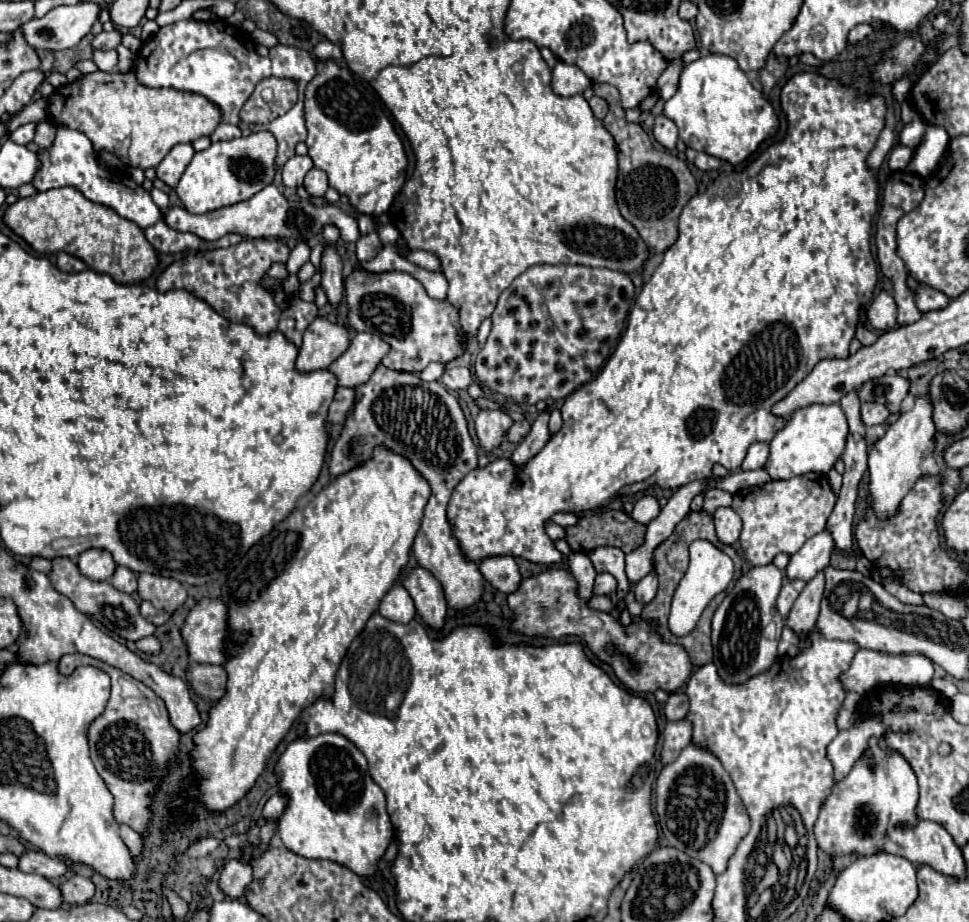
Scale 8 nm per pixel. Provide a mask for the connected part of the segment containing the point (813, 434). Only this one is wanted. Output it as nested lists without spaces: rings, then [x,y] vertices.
[[[811,404],[795,410],[787,424],[769,442],[769,458],[765,464],[773,480],[787,480],[807,472],[827,474],[845,450],[849,428],[839,404]]]

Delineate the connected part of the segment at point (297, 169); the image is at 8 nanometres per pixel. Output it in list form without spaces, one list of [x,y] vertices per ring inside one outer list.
[[[293,156],[291,160],[287,160],[287,164],[281,170],[283,176],[283,184],[289,188],[297,188],[303,184],[305,174],[313,168],[313,162],[309,156]]]

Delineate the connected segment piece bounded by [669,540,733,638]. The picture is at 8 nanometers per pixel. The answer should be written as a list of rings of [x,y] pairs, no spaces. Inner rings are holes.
[[[695,540],[689,546],[689,568],[687,568],[685,576],[681,578],[681,582],[673,594],[673,600],[671,600],[671,614],[669,614],[671,634],[679,636],[679,638],[687,636],[695,628],[705,606],[715,598],[715,594],[723,592],[731,580],[733,580],[733,560],[725,552],[715,548],[711,542]]]

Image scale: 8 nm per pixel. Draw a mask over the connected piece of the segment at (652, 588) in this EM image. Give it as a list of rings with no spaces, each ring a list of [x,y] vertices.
[[[650,572],[638,582],[637,586],[635,586],[635,598],[637,598],[637,602],[641,602],[641,604],[649,604],[651,600],[653,600],[658,591],[658,576],[656,572]]]

